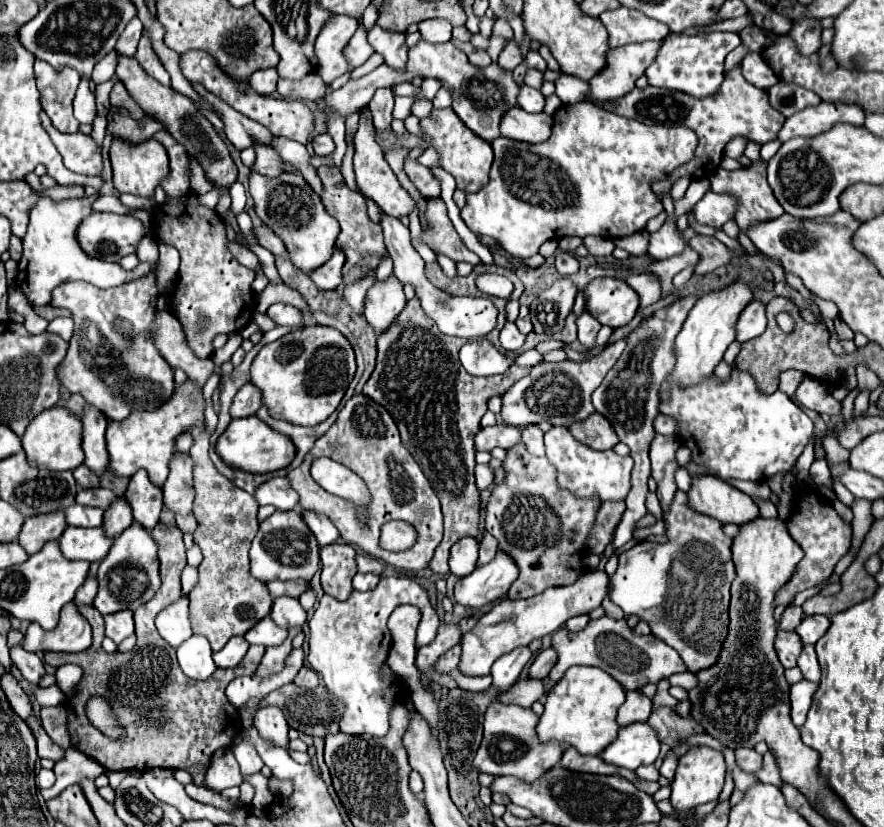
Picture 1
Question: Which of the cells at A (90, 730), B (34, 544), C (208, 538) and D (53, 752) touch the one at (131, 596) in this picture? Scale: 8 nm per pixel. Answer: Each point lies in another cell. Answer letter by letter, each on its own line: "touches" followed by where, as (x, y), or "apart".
A: touches (158, 571)
B: apart
C: apart
D: apart

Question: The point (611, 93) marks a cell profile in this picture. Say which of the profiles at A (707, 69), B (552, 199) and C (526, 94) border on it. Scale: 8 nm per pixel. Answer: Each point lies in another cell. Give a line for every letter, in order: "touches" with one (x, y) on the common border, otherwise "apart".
A: touches (654, 59)
B: touches (593, 101)
C: apart

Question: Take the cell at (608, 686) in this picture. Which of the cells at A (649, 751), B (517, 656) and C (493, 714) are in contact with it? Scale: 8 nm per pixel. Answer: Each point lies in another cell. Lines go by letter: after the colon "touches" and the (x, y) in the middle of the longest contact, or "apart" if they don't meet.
A: touches (612, 741)
B: apart
C: touches (547, 740)

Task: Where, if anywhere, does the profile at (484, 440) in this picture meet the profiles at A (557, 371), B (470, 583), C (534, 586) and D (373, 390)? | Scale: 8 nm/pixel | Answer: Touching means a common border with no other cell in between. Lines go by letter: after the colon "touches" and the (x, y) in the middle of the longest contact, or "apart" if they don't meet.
A: touches (512, 424)
B: apart
C: touches (514, 445)
D: touches (474, 437)

